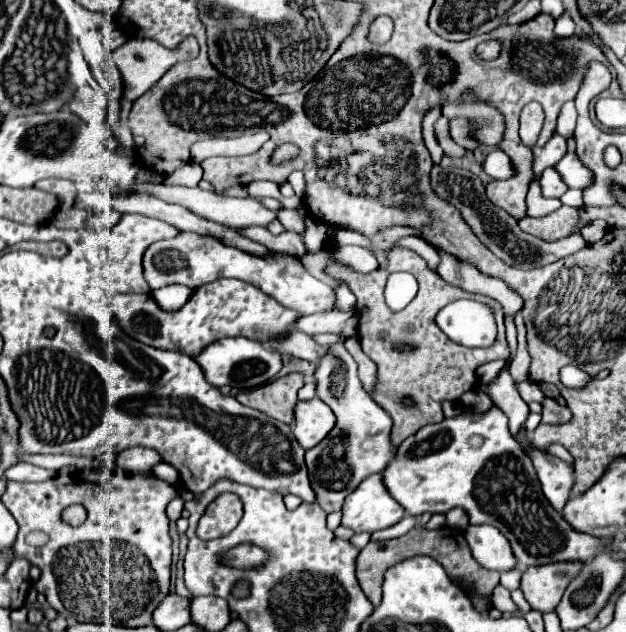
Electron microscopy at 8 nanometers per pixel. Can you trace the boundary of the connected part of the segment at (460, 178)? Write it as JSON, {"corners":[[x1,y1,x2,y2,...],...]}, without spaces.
{"corners":[[433,166,431,170,431,186,435,190,435,194,439,194,441,198,449,200,465,218,465,222,473,228,473,232,477,234,477,238,481,238,481,242,497,256,501,258,505,264,513,266,513,268,521,268,521,270,533,270,551,262,557,262,569,254,575,254,577,250,585,248,587,242,583,240,583,236,577,232,573,236,569,236,567,240,557,240,557,242,543,242,535,236,529,236,525,232,519,230,517,220,513,216,509,216,503,208,495,206,487,194,485,194,485,186,481,184,481,180,471,174,471,172,463,172,461,168,441,168,441,166]]}

